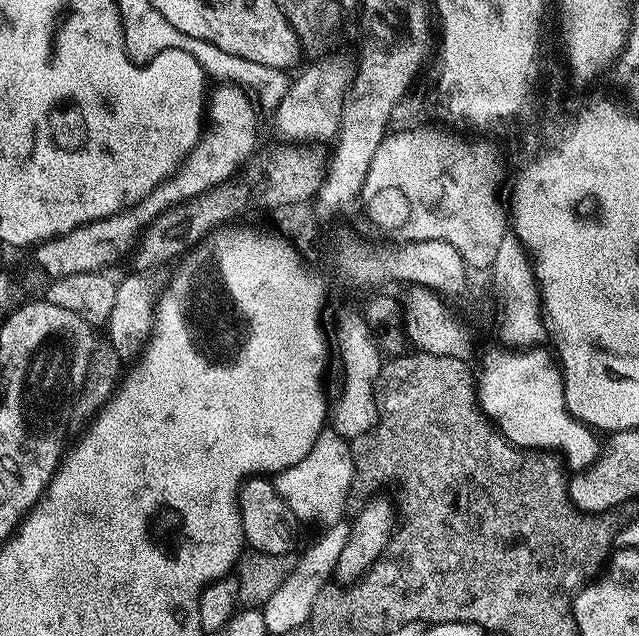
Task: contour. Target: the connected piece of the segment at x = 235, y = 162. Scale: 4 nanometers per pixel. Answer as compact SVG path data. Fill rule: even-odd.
M224 82L209 95L206 104L206 125L201 138L189 152L183 164L188 168L188 194L192 198L233 177L257 151L258 118L255 103L238 84ZM246 93L246 94L245 94Z

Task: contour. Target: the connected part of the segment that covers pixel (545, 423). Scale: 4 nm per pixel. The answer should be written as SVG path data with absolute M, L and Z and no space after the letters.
M544 350L502 351L504 352L485 354L484 373L479 373L478 376L478 399L484 415L509 444L515 444L517 448L533 450L558 450L569 469L589 468L600 455L602 444L601 441L596 441L597 433L593 429L583 424L581 420L573 420L568 413L568 407L564 401L564 377L557 361L551 355L548 357Z

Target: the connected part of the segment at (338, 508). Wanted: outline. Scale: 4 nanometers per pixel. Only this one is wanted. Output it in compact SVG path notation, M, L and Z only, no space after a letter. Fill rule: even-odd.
M333 428L320 432L306 457L299 460L286 471L279 473L274 480L279 496L287 511L304 522L316 522L321 527L332 527L342 519L342 512L348 498L348 492L355 482L355 468L351 443Z

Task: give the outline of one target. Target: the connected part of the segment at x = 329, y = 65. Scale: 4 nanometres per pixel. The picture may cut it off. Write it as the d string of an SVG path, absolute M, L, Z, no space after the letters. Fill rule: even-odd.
M329 52L319 55L316 62L304 69L302 74L292 80L292 86L286 97L276 107L272 119L277 128L290 140L326 140L332 139L340 129L340 118L344 100L356 76L357 61L355 55L346 52Z

